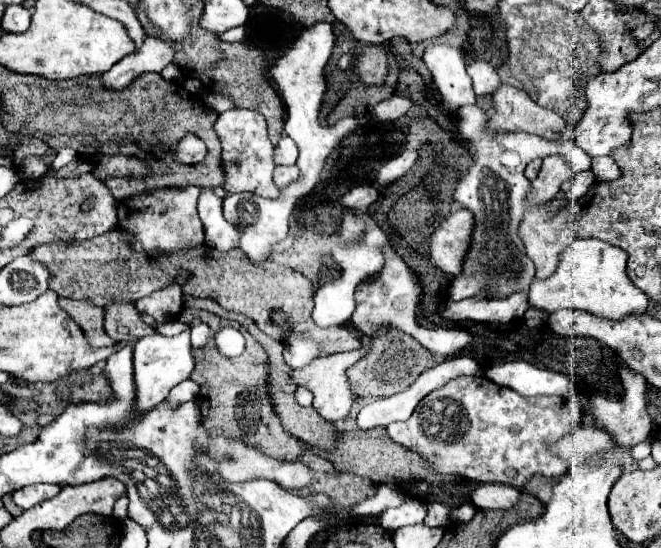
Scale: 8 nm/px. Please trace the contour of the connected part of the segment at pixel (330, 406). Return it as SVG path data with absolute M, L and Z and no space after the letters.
M361 342L361 348L357 350L349 350L349 352L339 352L339 354L331 354L331 356L325 356L325 358L317 358L313 360L311 364L307 364L305 368L301 370L291 370L291 378L295 382L295 386L303 386L307 390L313 392L313 408L329 422L337 422L337 420L343 420L349 410L351 410L351 404L353 404L353 394L347 392L347 376L345 376L345 370L349 366L353 366L357 360L361 360L365 354L367 354L369 346L367 342Z

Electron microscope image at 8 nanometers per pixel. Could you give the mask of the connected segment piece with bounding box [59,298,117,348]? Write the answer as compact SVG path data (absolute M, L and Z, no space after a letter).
M59 298L59 306L81 326L81 330L85 332L85 336L93 348L117 344L103 330L105 310L95 308L91 302L77 302L77 300L69 300L69 298Z

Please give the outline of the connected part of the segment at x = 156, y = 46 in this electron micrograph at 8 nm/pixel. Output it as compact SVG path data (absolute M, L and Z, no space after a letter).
M145 34L141 48L135 54L125 56L109 72L105 72L103 82L113 90L121 90L139 74L145 74L145 72L161 74L163 68L173 64L173 56L175 56L175 48L171 44L163 42L157 36Z

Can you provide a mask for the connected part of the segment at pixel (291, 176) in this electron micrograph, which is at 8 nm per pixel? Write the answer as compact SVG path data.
M275 166L275 172L273 172L273 182L277 188L283 188L287 186L289 182L297 180L297 166Z

